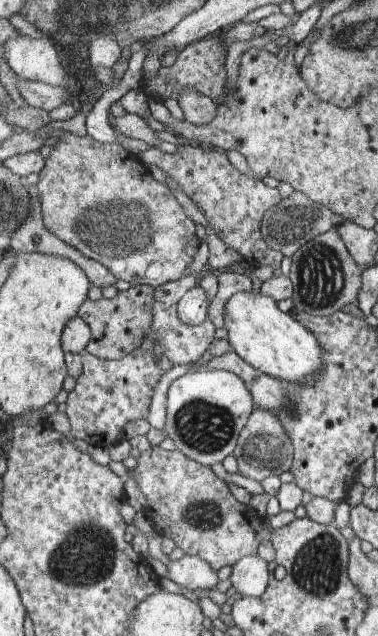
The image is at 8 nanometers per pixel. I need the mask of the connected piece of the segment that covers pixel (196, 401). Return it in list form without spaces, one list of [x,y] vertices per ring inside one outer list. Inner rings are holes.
[[[207,368],[190,370],[171,383],[167,390],[165,431],[176,448],[192,460],[204,466],[214,466],[224,462],[230,454],[234,454],[239,444],[240,435],[246,428],[249,418],[256,407],[251,389],[234,372],[228,370]]]

